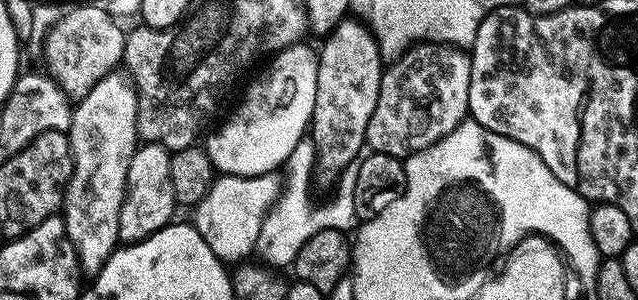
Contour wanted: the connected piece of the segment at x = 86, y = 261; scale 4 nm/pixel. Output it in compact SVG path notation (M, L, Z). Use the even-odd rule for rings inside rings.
M123 72L107 73L101 81L90 87L81 101L75 102L72 122L67 129L68 146L72 149L72 174L64 191L62 216L70 243L76 252L77 266L85 278L97 277L108 261L109 255L118 247L118 215L122 211L124 188L128 182L130 159L138 147L136 135L136 91L131 80Z

